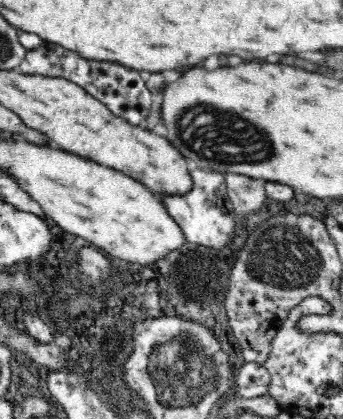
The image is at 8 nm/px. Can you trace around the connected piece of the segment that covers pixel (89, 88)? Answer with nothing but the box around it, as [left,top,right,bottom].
[16,40,153,125]

